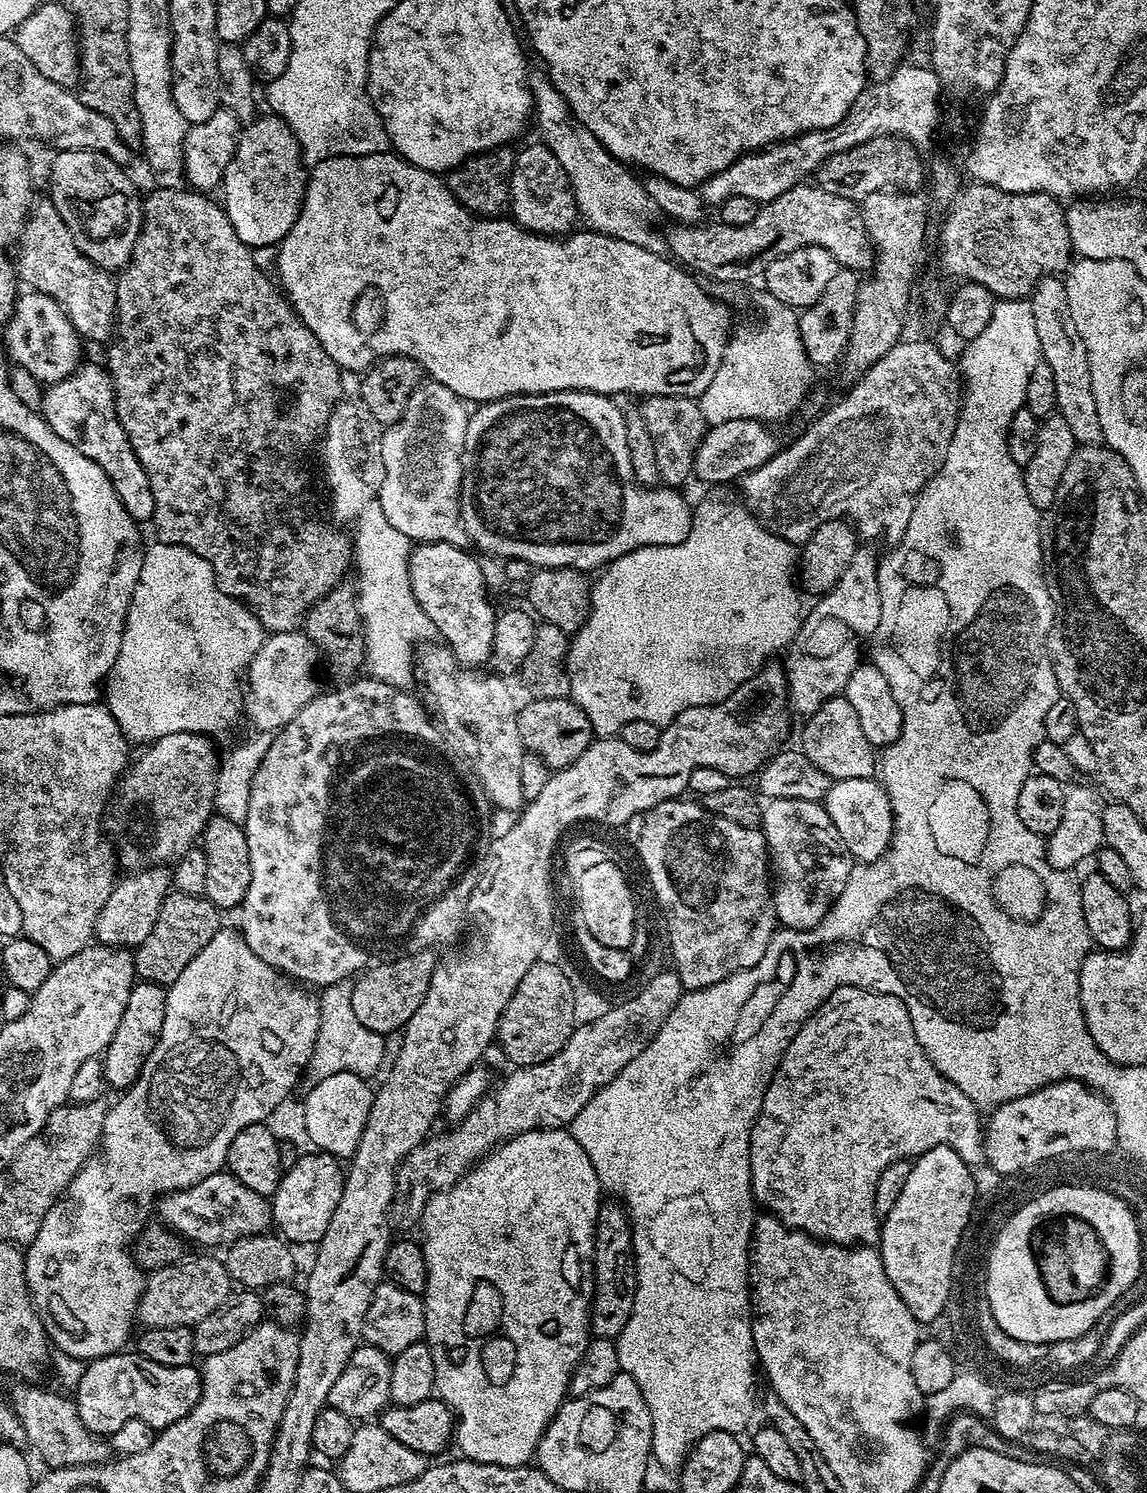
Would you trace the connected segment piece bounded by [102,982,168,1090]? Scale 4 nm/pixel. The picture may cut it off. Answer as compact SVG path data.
M147 982L133 984L126 1010L122 1014L122 1022L118 1022L114 1038L108 1043L108 1049L102 1053L104 1079L109 1089L128 1088L138 1078L142 1066L146 1066L146 1058L150 1058L160 1037L162 1022L166 1018L167 1001L168 993L161 985Z

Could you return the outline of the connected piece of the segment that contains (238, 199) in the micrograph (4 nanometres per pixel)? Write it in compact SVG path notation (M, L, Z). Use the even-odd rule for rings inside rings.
M275 114L257 115L251 122L243 125L240 141L236 147L230 166L226 166L226 174L222 181L222 207L227 212L238 238L254 249L267 244L279 245L284 235L294 226L304 201L304 185L306 183L306 165L300 155L300 143L290 130L285 120Z

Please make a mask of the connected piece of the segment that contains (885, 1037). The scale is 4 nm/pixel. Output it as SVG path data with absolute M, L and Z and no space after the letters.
M837 988L832 997L812 1013L812 1017L798 1030L798 1034L794 1034L762 1098L760 1113L756 1115L750 1134L752 1198L759 1207L760 1204L764 1207L761 1209L765 1213L777 1216L790 1230L805 1232L808 1236L829 1244L872 1246L879 1241L882 1227L881 1217L875 1212L875 1186L878 1185L882 1170L895 1160L918 1157L939 1144L950 1146L950 1150L954 1150L954 1154L958 1154L958 1158L962 1158L962 1162L969 1166L983 1165L984 1128L981 1109L970 1102L970 1098L966 1098L966 1094L962 1094L962 1090L958 1090L954 1082L947 1080L936 1069L934 1062L930 1062L930 1058L924 1053L924 1047L918 1042L910 1014L901 1000L881 992L872 992L869 988Z

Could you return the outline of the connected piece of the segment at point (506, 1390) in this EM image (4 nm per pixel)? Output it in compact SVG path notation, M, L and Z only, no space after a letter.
M545 1128L513 1136L511 1140L493 1148L483 1160L472 1165L471 1170L453 1188L436 1192L426 1202L422 1217L422 1247L428 1271L426 1290L422 1297L424 1340L430 1346L430 1354L434 1354L436 1392L439 1399L452 1409L456 1418L455 1447L460 1447L467 1459L477 1460L479 1464L497 1464L507 1468L527 1465L535 1457L536 1447L542 1434L548 1429L548 1423L568 1396L570 1378L590 1339L588 1315L592 1309L594 1290L592 1263L596 1249L596 1219L601 1203L602 1189L598 1174L594 1174L594 1166L590 1166L586 1150L582 1150L571 1131L564 1128Z

